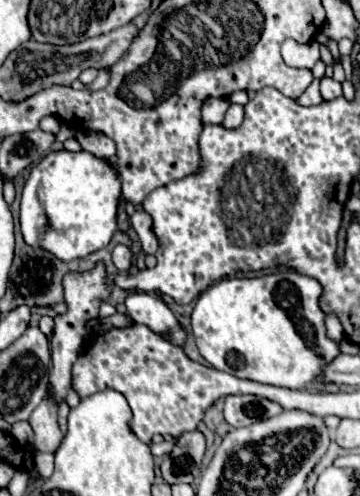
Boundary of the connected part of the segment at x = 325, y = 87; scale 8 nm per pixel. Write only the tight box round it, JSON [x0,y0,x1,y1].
[320,77,342,101]

